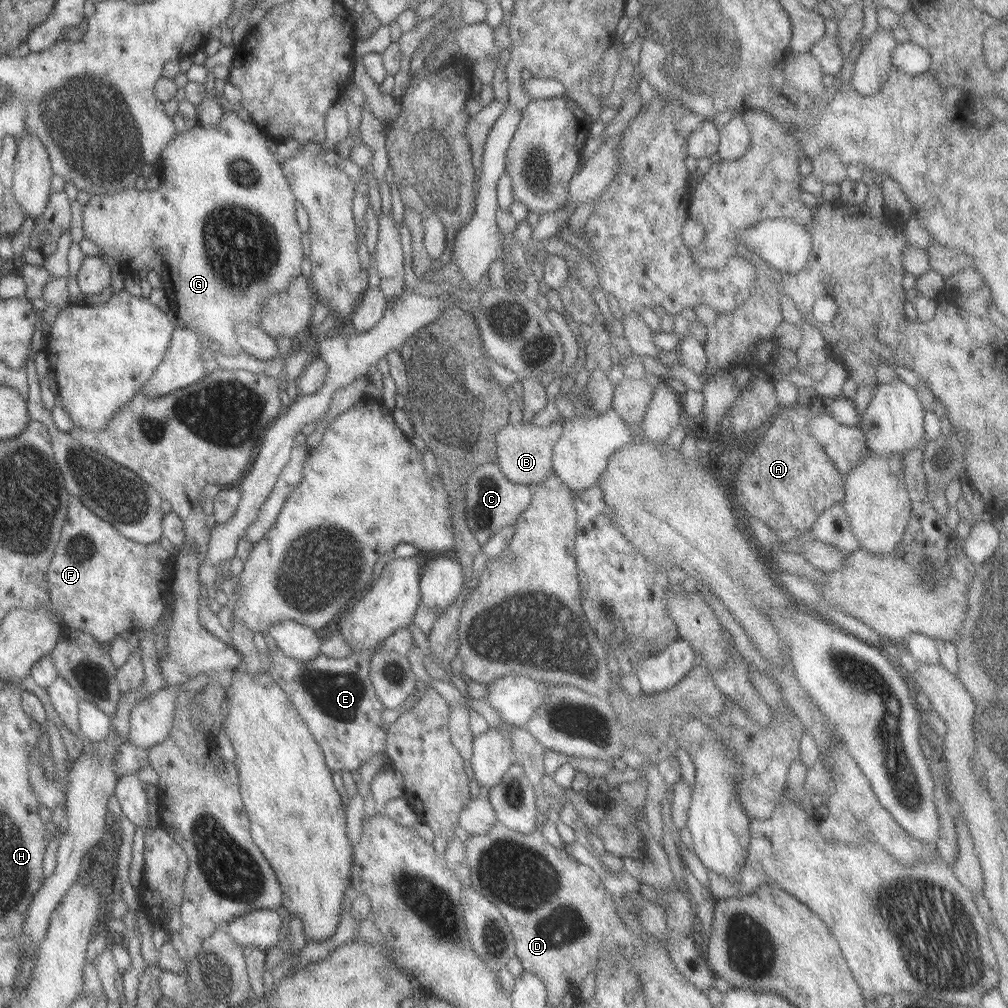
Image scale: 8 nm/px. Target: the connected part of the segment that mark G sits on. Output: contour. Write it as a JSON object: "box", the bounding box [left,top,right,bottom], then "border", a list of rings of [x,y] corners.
{"box":[80,109,303,356],"border":[[[225,109],[224,115],[216,126],[203,126],[198,123],[183,131],[176,132],[169,139],[159,156],[159,158],[161,157],[159,162],[163,167],[163,182],[159,183],[157,189],[138,191],[131,187],[118,190],[113,194],[91,194],[89,201],[82,206],[80,214],[83,239],[93,242],[97,249],[101,249],[105,259],[109,258],[113,262],[125,260],[132,269],[140,271],[146,267],[147,271],[153,270],[159,274],[158,277],[163,286],[162,290],[168,300],[168,307],[174,311],[177,322],[181,320],[183,324],[186,324],[187,329],[191,329],[197,334],[202,333],[208,339],[204,344],[205,346],[208,346],[212,341],[217,342],[220,347],[219,354],[223,356],[240,352],[240,346],[234,335],[234,324],[239,321],[247,321],[259,325],[260,302],[269,293],[280,291],[290,283],[290,280],[299,276],[301,262],[303,262],[300,243],[302,232],[295,220],[296,202],[279,163],[277,163],[273,153],[267,149],[267,138],[253,122],[243,121],[236,114]]]}

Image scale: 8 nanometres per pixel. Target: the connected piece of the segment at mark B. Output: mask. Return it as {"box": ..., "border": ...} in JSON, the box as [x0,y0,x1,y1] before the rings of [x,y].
{"box":[495,420,563,486],"border":[[[562,420],[553,421],[545,428],[538,428],[529,424],[512,426],[507,423],[495,434],[496,466],[507,481],[513,484],[529,486],[545,480],[551,474],[552,446],[561,436],[563,430]]]}

